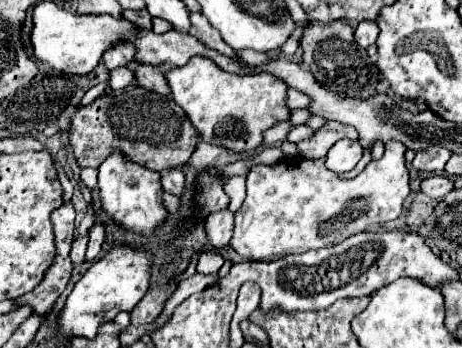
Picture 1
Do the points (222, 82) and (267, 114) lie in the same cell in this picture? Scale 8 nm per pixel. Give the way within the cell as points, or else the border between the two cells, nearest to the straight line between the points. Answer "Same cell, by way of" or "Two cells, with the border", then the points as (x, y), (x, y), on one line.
Same cell, by way of (241, 108)

